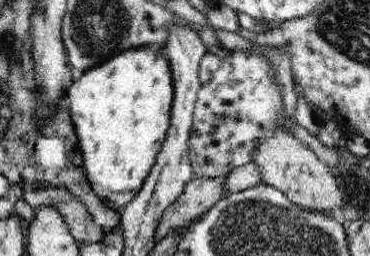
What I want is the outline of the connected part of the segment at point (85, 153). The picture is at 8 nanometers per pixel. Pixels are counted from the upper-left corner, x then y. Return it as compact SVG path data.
M143 44L122 51L106 63L85 70L80 79L71 83L66 93L70 99L68 112L78 136L84 172L93 193L101 197L106 207L118 211L120 207L125 207L137 197L166 140L170 127L173 93L173 72L169 60L164 50L152 44Z

